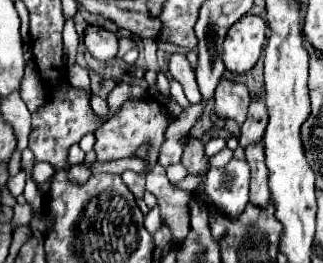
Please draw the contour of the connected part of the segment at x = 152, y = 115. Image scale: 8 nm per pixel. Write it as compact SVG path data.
M148 97L142 101L126 101L122 103L118 115L114 115L102 127L96 129L94 151L100 161L112 161L112 159L122 159L122 157L132 157L142 143L150 143L148 163L152 165L158 159L158 151L160 151L160 145L164 143L164 131L168 123L170 123L170 117L166 113L166 107L160 105L158 101L148 99Z

